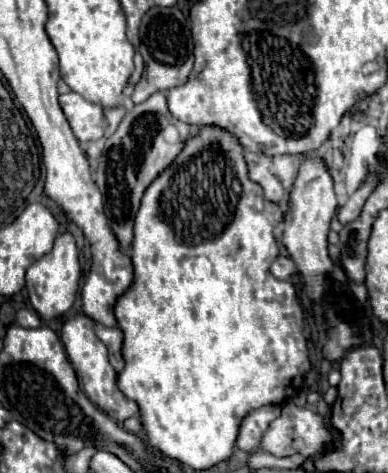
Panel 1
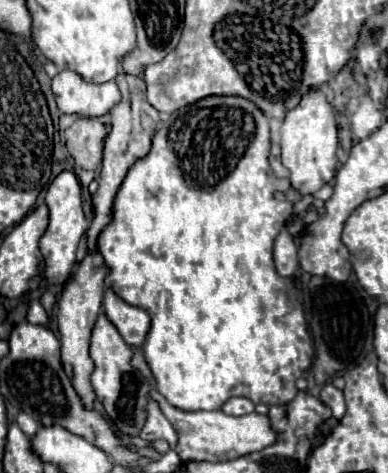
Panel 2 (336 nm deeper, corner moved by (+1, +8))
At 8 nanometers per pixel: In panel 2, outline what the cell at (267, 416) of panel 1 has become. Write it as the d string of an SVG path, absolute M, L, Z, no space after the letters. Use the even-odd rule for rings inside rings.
M230 398L224 406L222 412L230 416L244 416L246 412L254 412L254 402L248 398Z

